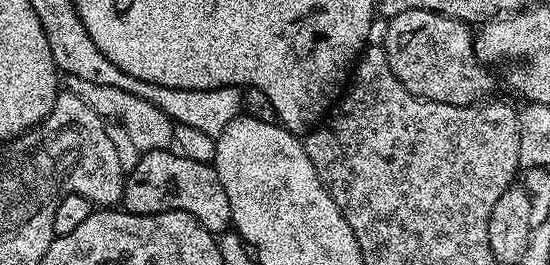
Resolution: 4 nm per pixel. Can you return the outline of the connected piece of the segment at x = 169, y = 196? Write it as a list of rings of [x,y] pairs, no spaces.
[[[167,148],[143,153],[134,167],[125,175],[121,205],[130,214],[163,214],[169,210],[188,212],[205,230],[218,236],[231,229],[228,192],[220,184],[213,165],[188,159]]]

